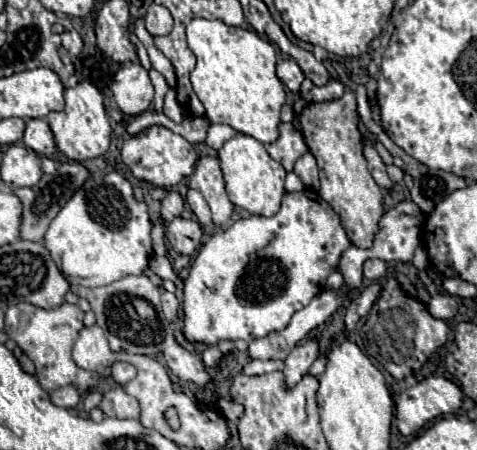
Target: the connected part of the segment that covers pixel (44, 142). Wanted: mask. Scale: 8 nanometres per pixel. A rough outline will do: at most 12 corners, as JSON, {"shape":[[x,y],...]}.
{"shape":[[46,118],[26,122],[24,144],[40,156],[56,152]]}

